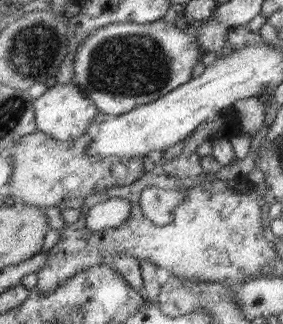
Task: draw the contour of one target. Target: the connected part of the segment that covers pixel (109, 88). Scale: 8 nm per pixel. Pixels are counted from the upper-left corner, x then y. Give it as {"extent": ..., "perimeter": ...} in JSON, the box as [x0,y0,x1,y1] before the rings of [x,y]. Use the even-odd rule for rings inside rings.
{"extent":[72,18,206,116],"perimeter":[[[163,18],[147,24],[126,22],[95,29],[76,50],[72,62],[73,83],[95,103],[98,112],[108,116],[119,116],[153,102],[192,79],[193,68],[206,54],[198,41],[201,23],[188,21],[185,30],[182,30]]]}

